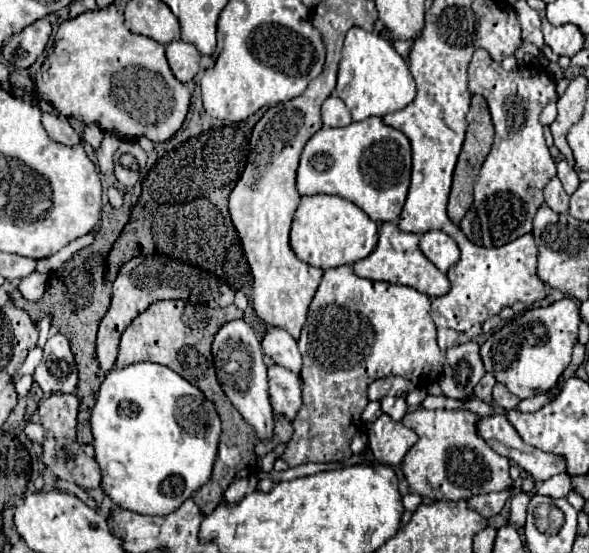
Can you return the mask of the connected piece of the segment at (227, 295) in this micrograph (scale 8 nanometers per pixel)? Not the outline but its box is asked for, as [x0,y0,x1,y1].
[96,256,234,372]

